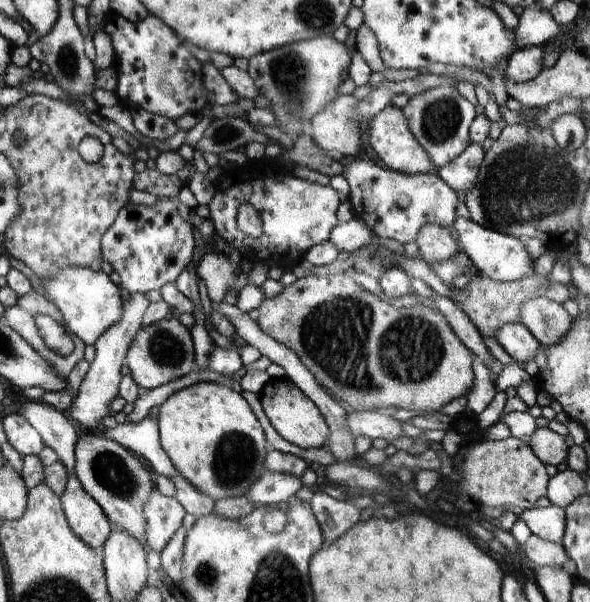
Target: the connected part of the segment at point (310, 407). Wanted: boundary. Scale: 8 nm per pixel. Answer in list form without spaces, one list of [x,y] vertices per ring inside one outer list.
[[[283,377],[267,382],[258,394],[263,412],[269,418],[273,428],[281,435],[281,438],[300,446],[301,448],[323,448],[329,438],[329,427],[325,417],[317,408],[317,405],[305,393],[297,388],[293,381]]]

